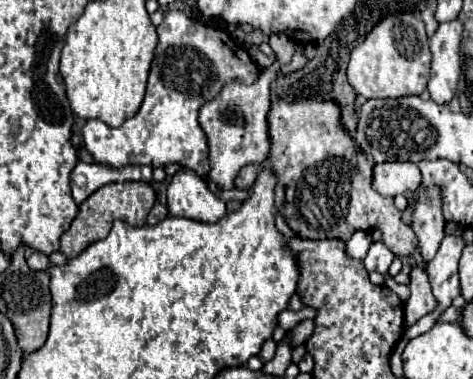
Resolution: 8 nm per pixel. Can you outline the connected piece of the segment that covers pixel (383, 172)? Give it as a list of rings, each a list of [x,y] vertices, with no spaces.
[[[383,162],[373,170],[373,186],[383,196],[413,192],[421,184],[421,170],[413,162]]]

